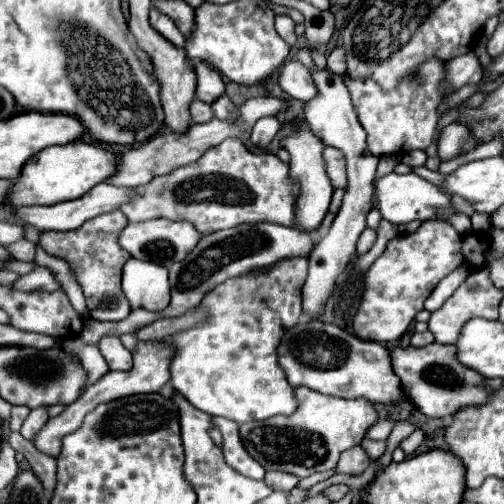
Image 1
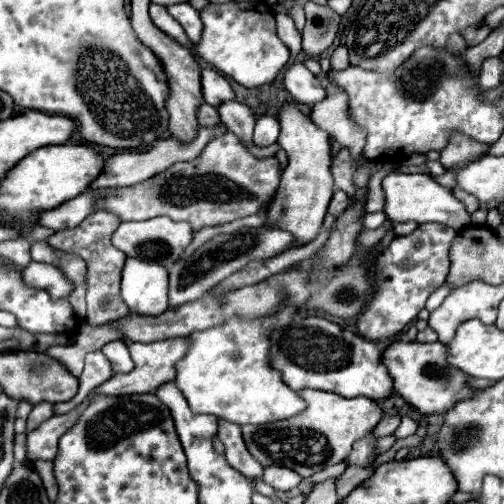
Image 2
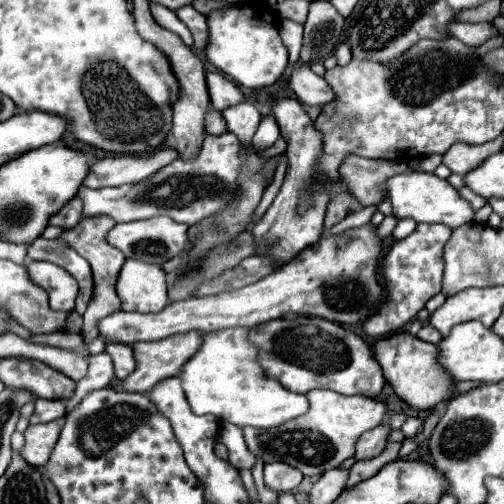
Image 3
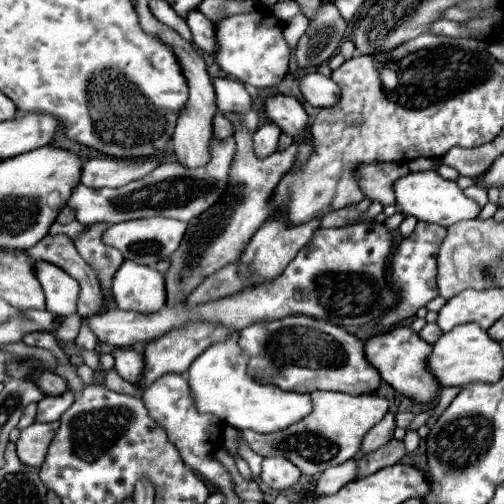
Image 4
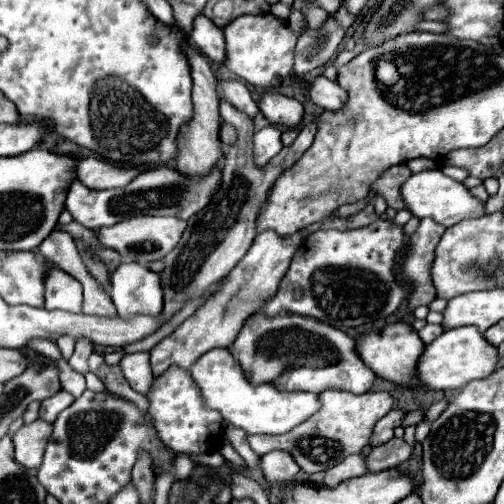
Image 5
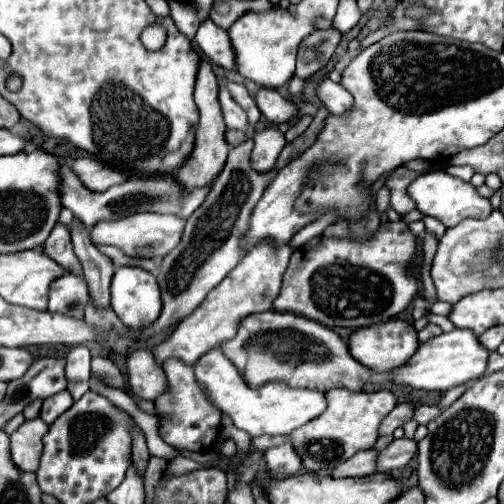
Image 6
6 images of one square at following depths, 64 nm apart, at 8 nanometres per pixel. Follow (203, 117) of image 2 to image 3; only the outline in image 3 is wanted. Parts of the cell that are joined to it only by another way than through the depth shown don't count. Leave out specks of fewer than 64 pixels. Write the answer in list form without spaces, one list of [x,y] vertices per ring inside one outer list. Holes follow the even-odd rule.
[[[208,108],[206,116],[204,116],[204,128],[206,128],[208,134],[224,134],[226,132],[226,122],[224,122],[220,112],[216,112],[214,108]]]

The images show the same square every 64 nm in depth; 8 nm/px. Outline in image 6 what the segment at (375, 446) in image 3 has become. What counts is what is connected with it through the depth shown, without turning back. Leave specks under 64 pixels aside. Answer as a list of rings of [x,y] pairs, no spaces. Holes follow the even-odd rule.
[[[408,402],[398,404],[398,406],[382,420],[382,424],[380,424],[380,428],[378,428],[378,436],[392,436],[392,432],[394,432],[398,426],[402,426],[406,420],[412,418],[412,412],[414,412],[414,406],[412,406],[412,404],[408,404]]]

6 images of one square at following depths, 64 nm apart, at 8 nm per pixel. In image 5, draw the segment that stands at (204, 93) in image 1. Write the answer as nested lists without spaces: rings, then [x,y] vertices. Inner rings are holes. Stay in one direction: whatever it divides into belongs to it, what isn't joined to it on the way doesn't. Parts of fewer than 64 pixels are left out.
[[[222,80],[220,82],[220,98],[224,102],[232,104],[234,108],[240,108],[250,118],[254,118],[256,112],[258,112],[258,106],[252,100],[248,88],[242,82],[238,82],[238,80]]]

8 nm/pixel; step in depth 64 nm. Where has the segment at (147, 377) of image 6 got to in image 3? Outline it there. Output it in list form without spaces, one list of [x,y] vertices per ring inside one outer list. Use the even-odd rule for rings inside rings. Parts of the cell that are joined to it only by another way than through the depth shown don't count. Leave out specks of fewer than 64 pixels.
[[[108,344],[106,346],[106,352],[110,354],[110,358],[114,362],[114,374],[120,380],[126,378],[136,368],[132,346],[126,346],[126,344]]]

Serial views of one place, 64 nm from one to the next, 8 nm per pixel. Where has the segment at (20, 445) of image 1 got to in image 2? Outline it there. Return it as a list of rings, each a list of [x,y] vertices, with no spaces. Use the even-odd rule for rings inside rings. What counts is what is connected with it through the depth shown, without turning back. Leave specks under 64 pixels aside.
[[[34,460],[32,462],[34,470],[40,474],[42,482],[44,482],[44,488],[46,488],[46,494],[48,498],[54,502],[57,498],[58,485],[53,474],[53,463],[48,460]]]

